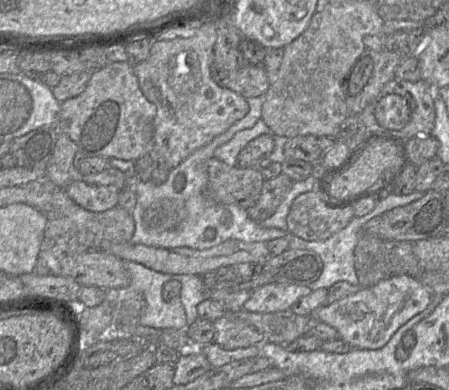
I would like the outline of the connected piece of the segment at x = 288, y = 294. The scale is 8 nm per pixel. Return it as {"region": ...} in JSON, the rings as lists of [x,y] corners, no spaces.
{"region":[[[271,283],[252,291],[243,310],[266,314],[283,313],[312,290],[308,286]]]}

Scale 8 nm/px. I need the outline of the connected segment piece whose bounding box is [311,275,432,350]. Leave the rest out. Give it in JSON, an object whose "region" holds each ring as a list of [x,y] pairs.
{"region":[[[396,276],[381,280],[373,286],[362,287],[351,296],[323,305],[311,316],[336,329],[339,338],[353,349],[377,350],[385,346],[406,322],[423,312],[431,300],[432,292],[417,278]]]}

